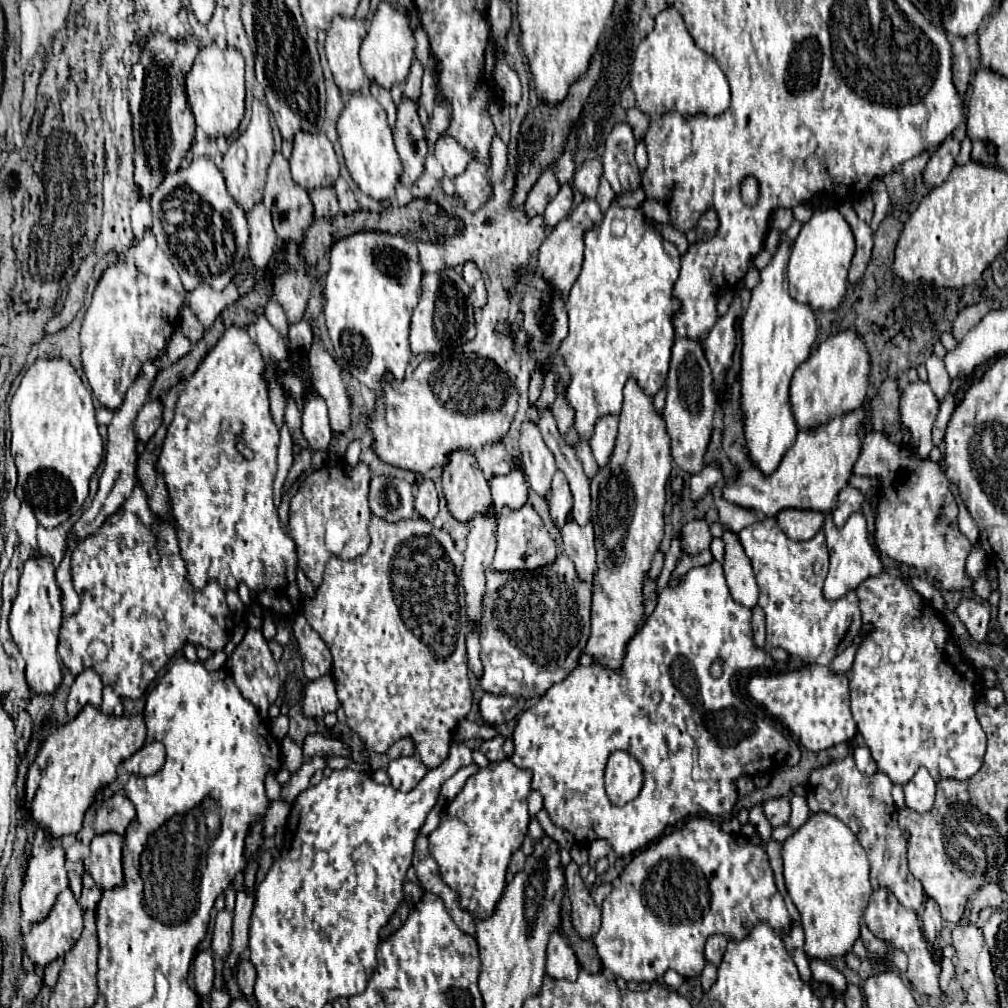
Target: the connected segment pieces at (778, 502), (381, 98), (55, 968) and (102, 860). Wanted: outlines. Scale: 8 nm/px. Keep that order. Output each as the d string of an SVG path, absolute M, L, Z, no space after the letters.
M860 408L842 418L834 418L824 426L814 430L798 430L798 438L794 446L784 454L772 474L762 474L754 464L740 470L736 480L720 482L720 490L724 500L736 504L740 508L750 508L754 512L762 512L766 518L780 514L786 508L796 510L818 510L828 512L838 506L836 494L848 486L852 476L852 466L860 452L860 426L866 420L866 410Z
M372 84L372 86L370 86L370 92L372 92L374 98L378 98L378 102L384 106L384 110L386 110L386 114L388 114L388 124L394 128L394 126L396 126L396 106L394 106L394 102L392 102L392 98L390 98L390 92L388 92L386 88L380 88L378 84Z
M58 958L58 960L54 960L50 966L46 966L46 970L44 970L44 984L46 984L50 990L54 990L54 984L56 984L56 980L58 980L58 972L60 972L60 966L62 966L62 960Z
M116 832L96 834L90 842L90 854L84 858L84 868L102 888L120 886L124 882L122 836Z

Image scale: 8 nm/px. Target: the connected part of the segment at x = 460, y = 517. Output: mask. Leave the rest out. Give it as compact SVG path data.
M470 452L450 454L450 464L444 468L442 490L448 510L458 522L468 522L490 512L492 500L488 480Z

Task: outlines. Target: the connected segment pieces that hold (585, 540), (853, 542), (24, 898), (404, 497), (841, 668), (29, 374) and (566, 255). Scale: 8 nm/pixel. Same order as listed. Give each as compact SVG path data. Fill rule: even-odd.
M574 520L566 522L562 528L564 552L574 562L578 578L586 584L596 580L596 548L594 548L594 530L592 526L580 528Z
M862 512L852 514L842 528L838 528L832 520L832 514L828 514L826 522L824 522L824 534L826 534L826 542L828 542L828 552L830 552L830 570L828 570L828 576L824 582L826 600L838 600L848 590L856 590L862 580L882 572L884 566L880 562L878 552L874 550L874 546L868 540L866 516Z
M62 846L48 848L46 856L30 856L20 892L22 918L30 924L46 918L56 902L56 896L66 888L66 850Z
M374 476L370 482L370 510L374 516L386 522L400 522L404 518L412 518L412 486L400 478Z
M856 636L854 644L848 646L840 656L836 656L836 658L832 660L832 664L830 664L830 670L832 670L832 672L848 672L848 670L850 670L852 662L854 662L854 650L856 650L856 646L858 646L858 638L860 638L860 636Z
M38 358L26 370L20 388L10 400L10 430L12 430L10 450L18 468L16 496L34 510L38 522L44 528L54 528L82 508L88 496L88 482L96 468L100 466L104 454L104 442L98 432L92 394L90 390L86 390L86 386L82 384L80 376L76 374L68 360Z
M582 200L568 218L564 218L562 222L558 222L558 226L548 234L548 238L542 242L540 246L540 254L538 254L538 274L542 274L546 280L550 280L566 298L570 292L570 286L576 282L580 268L582 268L582 238L588 230L598 228L602 224L602 212L598 208L596 200Z

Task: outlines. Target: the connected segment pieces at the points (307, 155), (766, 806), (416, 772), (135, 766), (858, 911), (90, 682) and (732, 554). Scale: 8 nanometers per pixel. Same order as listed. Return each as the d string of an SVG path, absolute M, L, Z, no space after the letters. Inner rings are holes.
M300 130L294 136L290 170L292 180L306 190L330 186L338 178L338 158L326 134Z
M772 798L766 800L762 804L764 816L768 818L768 822L776 828L776 826L784 826L788 824L790 818L790 798Z
M400 756L396 760L390 760L390 766L386 772L396 790L410 792L414 786L418 786L418 782L426 776L428 770L414 756Z
M160 742L144 744L136 754L124 760L124 768L128 774L156 774L164 766L164 746Z
M816 812L782 842L782 860L786 890L800 912L808 958L828 960L846 954L860 936L860 920L872 894L866 852L858 838L842 820Z
M84 670L76 676L66 702L68 716L76 718L82 706L86 706L88 702L102 702L102 680L94 670Z
M724 532L722 536L726 544L726 560L724 560L724 576L730 588L732 598L746 606L746 608L756 608L758 604L758 584L754 580L750 562L738 542L738 536L732 532Z

